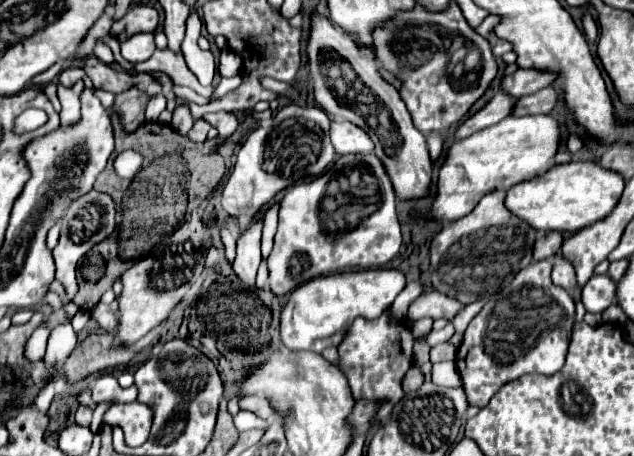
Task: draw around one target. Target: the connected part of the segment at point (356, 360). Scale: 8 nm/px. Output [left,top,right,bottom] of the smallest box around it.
[338,308,414,408]

